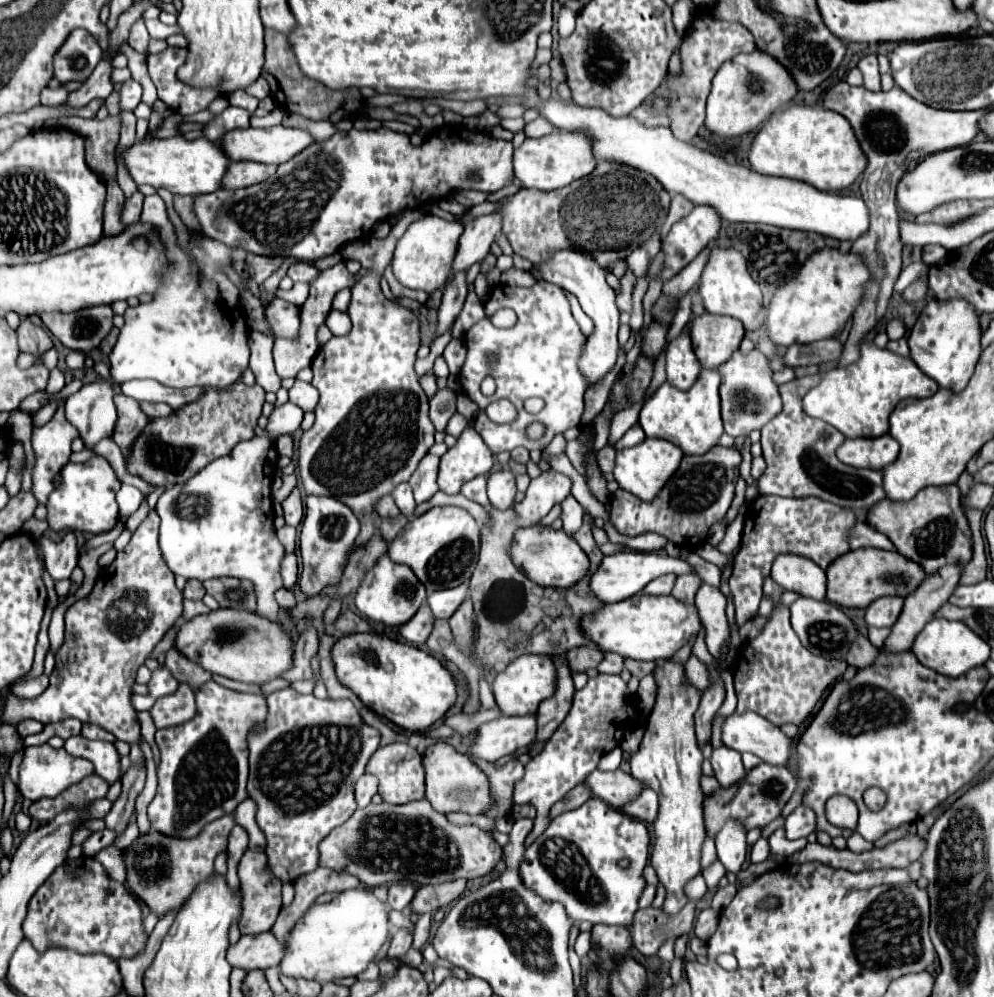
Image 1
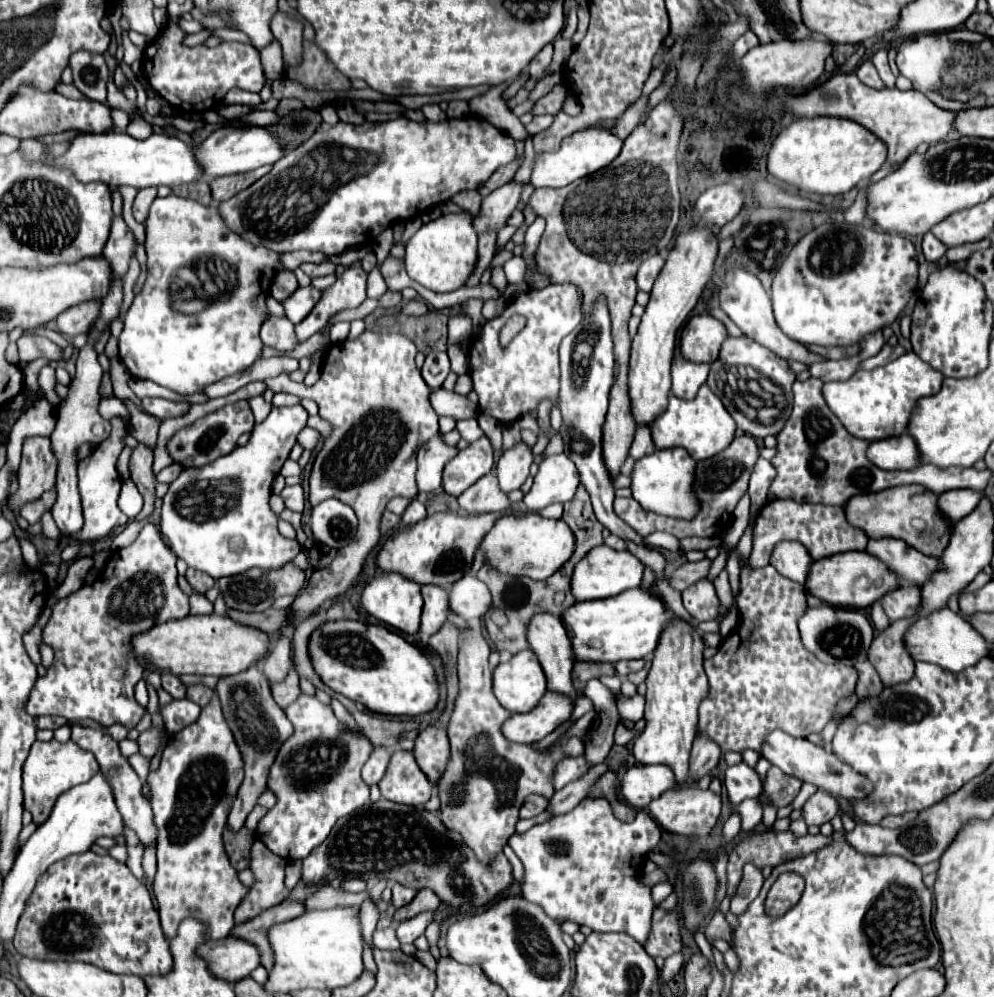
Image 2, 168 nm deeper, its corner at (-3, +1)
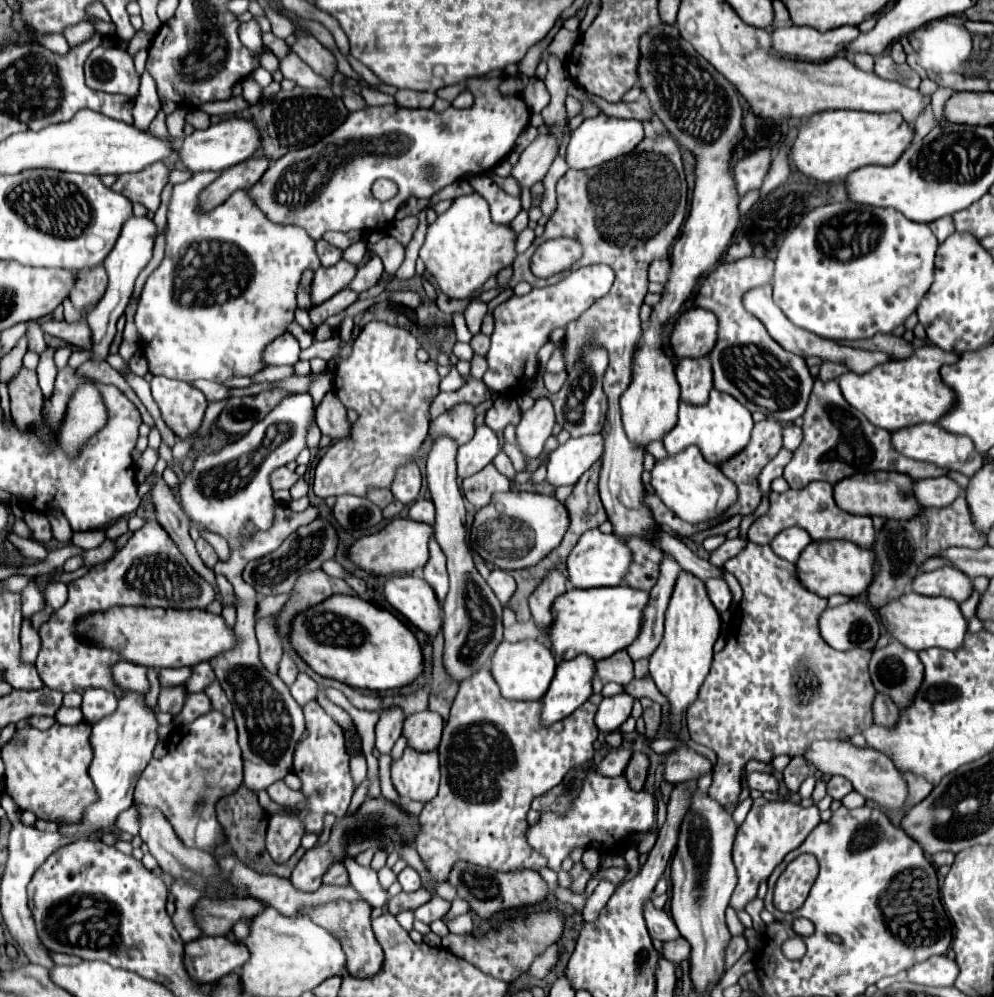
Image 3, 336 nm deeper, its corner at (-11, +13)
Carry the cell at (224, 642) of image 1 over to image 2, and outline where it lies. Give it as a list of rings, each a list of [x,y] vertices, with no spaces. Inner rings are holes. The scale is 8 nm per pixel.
[[[208,614],[208,616],[186,616],[182,620],[170,620],[154,626],[148,634],[136,636],[136,654],[148,664],[170,670],[172,674],[198,674],[198,676],[234,676],[250,666],[264,660],[270,650],[270,636],[258,628],[244,626],[230,616]]]

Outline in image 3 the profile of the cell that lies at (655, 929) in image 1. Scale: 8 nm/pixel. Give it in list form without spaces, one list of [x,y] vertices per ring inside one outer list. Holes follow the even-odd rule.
[[[678,938],[678,940],[672,940],[672,942],[664,942],[662,952],[664,952],[664,958],[668,958],[670,962],[682,964],[690,956],[690,946],[684,938]]]

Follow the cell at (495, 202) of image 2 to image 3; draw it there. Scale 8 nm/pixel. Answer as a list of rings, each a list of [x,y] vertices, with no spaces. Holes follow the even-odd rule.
[[[538,128],[536,140],[520,154],[518,164],[512,168],[512,176],[518,180],[520,186],[532,186],[542,180],[558,154],[558,140],[546,128]]]

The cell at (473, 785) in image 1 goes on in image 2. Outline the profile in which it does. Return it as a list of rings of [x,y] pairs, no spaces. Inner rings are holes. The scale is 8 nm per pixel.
[[[442,726],[424,728],[416,738],[414,756],[428,780],[432,784],[438,784],[450,762],[450,742],[446,730]]]

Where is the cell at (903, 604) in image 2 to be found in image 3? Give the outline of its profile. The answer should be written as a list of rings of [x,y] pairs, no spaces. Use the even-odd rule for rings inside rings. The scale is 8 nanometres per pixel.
[[[938,568],[922,572],[912,582],[912,590],[926,596],[946,596],[956,602],[964,602],[972,594],[972,578],[958,568]]]

